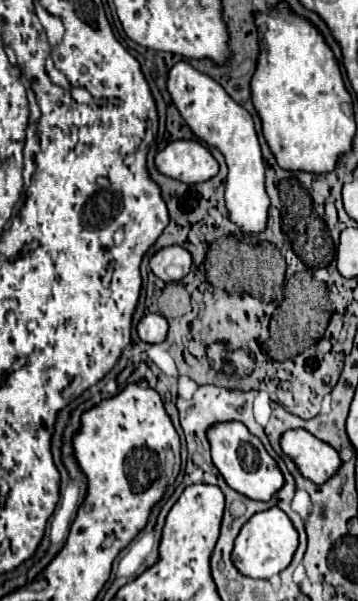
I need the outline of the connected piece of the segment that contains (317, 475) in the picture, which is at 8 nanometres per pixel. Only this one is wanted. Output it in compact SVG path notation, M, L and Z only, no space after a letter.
M306 429L286 431L280 443L284 453L296 463L300 473L318 485L326 483L340 469L342 459L338 451Z

